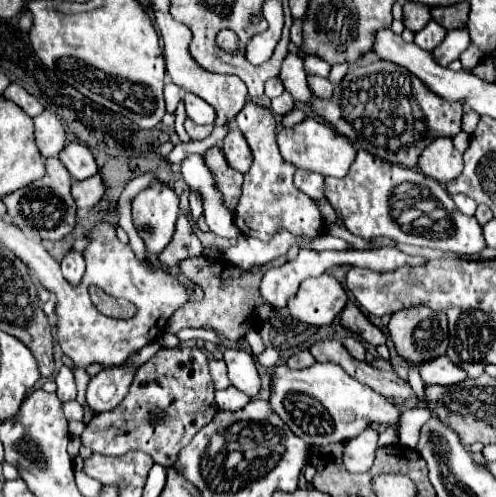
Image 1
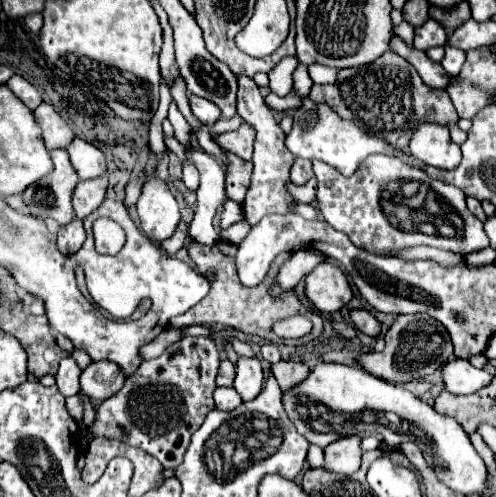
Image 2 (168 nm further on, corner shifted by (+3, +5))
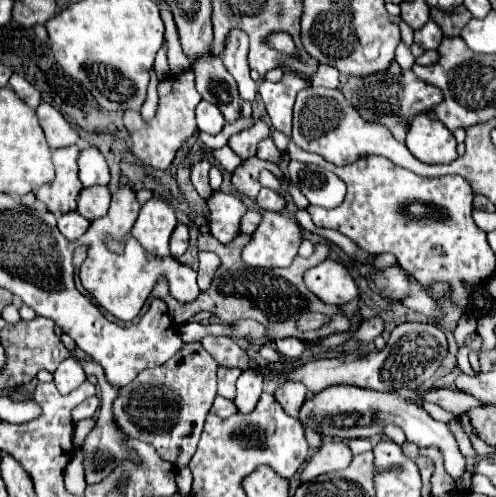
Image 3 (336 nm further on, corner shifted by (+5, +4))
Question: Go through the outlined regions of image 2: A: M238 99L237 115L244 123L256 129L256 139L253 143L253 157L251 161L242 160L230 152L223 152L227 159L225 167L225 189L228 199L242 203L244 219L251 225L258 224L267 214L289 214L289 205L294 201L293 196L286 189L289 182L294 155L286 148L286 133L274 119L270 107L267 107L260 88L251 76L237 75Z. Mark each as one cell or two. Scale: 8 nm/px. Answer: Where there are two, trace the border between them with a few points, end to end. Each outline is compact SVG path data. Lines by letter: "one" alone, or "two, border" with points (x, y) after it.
A: two, border (252, 161), (250, 184), (242, 203)

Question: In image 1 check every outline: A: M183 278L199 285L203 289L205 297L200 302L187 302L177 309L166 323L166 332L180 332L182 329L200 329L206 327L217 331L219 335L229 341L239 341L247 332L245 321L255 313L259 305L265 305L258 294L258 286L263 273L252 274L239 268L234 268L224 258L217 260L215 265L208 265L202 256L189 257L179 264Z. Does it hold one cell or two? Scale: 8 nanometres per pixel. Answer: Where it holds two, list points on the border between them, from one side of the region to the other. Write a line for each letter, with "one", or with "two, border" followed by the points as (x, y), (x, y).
A: one

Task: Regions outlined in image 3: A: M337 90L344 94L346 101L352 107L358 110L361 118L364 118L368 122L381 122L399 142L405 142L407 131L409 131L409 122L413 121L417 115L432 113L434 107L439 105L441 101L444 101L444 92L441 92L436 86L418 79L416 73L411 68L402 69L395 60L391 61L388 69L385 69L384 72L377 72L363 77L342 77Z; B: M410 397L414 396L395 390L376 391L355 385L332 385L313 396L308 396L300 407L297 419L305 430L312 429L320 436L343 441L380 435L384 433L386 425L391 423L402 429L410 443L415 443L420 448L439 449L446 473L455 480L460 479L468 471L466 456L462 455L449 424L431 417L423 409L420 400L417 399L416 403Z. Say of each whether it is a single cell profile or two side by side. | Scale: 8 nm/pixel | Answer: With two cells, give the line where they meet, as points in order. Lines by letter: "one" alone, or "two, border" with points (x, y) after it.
A: one
B: one

